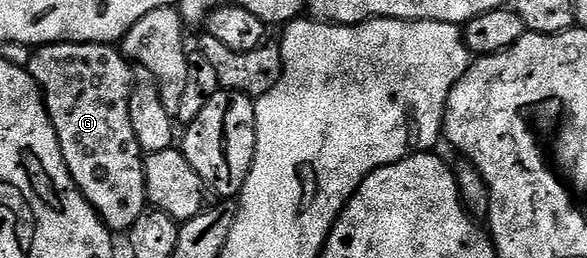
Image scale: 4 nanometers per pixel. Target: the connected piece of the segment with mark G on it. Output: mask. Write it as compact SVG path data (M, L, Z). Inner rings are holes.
M45 43L43 47L37 47L32 51L32 60L26 70L34 77L34 81L40 86L44 94L44 104L48 110L50 121L54 125L54 133L58 133L58 145L62 145L62 157L66 161L66 169L70 169L70 177L78 185L78 189L86 197L86 201L100 214L100 220L108 226L113 233L126 233L142 217L148 203L146 193L146 181L144 180L144 160L146 152L138 145L138 137L134 137L134 125L130 125L130 93L134 82L134 67L129 60L115 46L106 43Z

